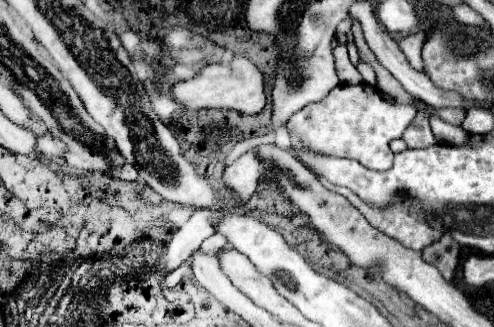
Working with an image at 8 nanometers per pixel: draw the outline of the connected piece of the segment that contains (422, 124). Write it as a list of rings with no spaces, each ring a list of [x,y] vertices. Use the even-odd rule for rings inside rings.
[[[418,110],[416,118],[412,120],[412,124],[404,130],[402,140],[406,142],[408,148],[420,148],[420,146],[432,146],[438,140],[432,134],[432,128],[428,124],[428,114],[424,110]]]

